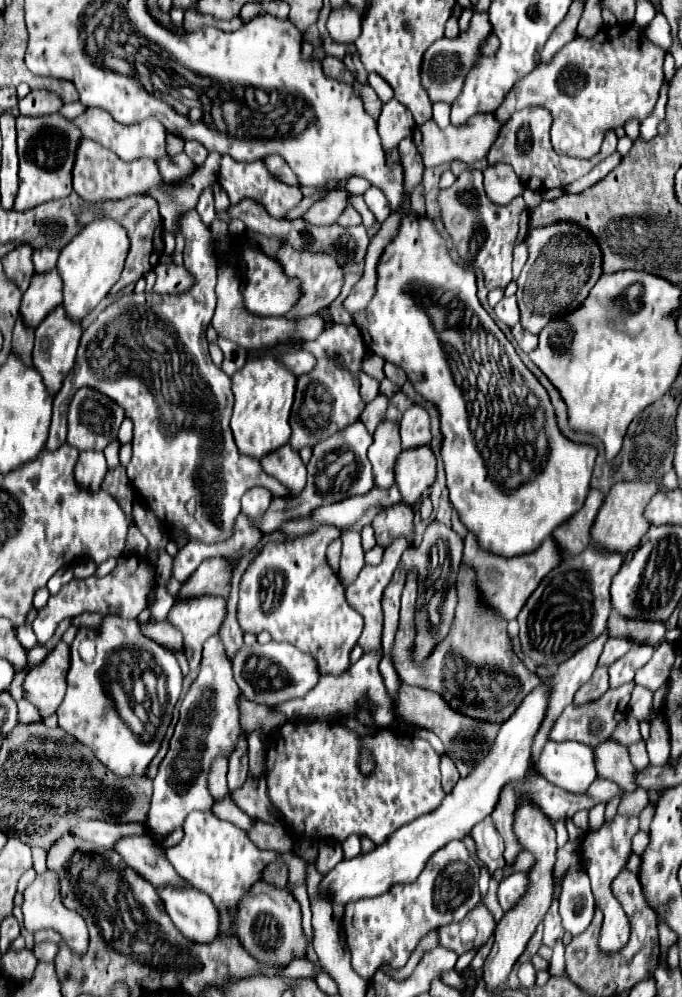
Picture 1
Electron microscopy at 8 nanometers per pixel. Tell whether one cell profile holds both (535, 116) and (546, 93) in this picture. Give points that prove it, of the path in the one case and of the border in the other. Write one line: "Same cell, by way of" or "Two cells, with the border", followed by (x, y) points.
Two cells, with the border (502, 125), (506, 124), (511, 119), (511, 116), (520, 109), (531, 106), (547, 108), (553, 117), (550, 137), (555, 152), (572, 157)

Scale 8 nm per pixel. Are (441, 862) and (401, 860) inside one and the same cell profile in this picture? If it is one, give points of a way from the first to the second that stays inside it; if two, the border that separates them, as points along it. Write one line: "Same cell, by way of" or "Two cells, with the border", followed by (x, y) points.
Two cells, with the border (391, 886), (415, 882), (423, 871), (425, 864), (431, 859), (431, 856), (435, 855), (435, 852), (444, 848), (453, 840), (458, 840)

